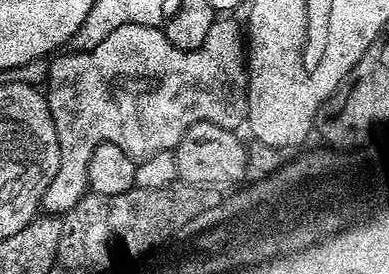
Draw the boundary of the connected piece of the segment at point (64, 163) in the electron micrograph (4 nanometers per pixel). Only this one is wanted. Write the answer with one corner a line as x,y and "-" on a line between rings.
216,17
205,44
201,44
201,48
196,50
177,48
168,40
166,33
158,26
125,24
121,28
113,28
113,32
109,32
109,36
105,36
105,40
101,40
101,44
97,44
92,50
70,53
65,55
64,58
56,57
54,59
56,62
52,61
50,63
45,79
45,97
49,104
49,112
53,116
53,124
59,133
59,167
57,168
57,176
53,176
53,180
49,184
49,188
45,192
41,203
42,209
48,215
65,215
68,210
71,210
83,198
84,194
88,193
89,160
93,156
93,152
101,144
112,142
117,144
117,148
121,148
131,158
142,160
153,156
157,152
174,151
180,140
185,136
185,132
189,132
189,128
198,122
212,122
218,126
223,126
227,130
235,130
239,128
239,125
241,127
244,125
247,116
247,75
249,67
245,57
245,34
241,29
240,23
234,17

